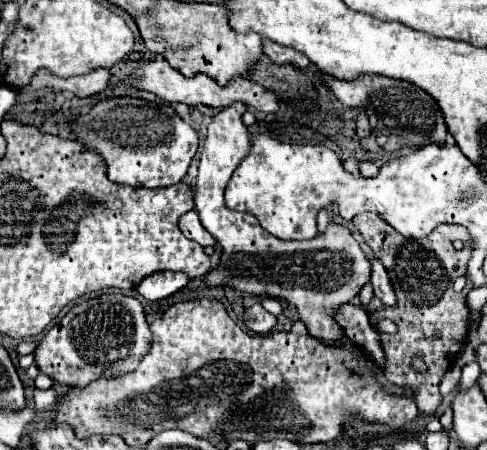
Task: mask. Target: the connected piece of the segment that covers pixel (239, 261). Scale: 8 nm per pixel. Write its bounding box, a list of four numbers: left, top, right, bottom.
[194,102,370,340]

